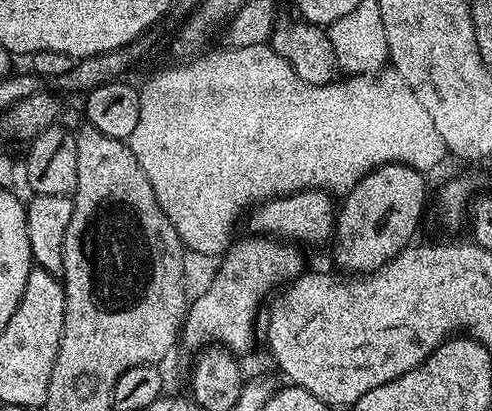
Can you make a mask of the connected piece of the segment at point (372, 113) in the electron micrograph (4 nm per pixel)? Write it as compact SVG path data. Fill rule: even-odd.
M269 43L243 48L226 46L223 49L223 52L210 50L199 54L189 62L175 63L178 64L175 68L166 68L163 72L156 73L146 85L141 85L140 119L136 121L136 130L132 130L128 141L136 162L140 162L140 170L144 170L144 174L148 174L148 182L152 182L156 202L160 202L160 210L164 210L168 222L176 226L176 234L180 234L183 245L191 253L194 251L202 256L221 257L235 239L234 227L237 226L238 219L242 215L243 219L266 200L290 196L293 192L306 192L310 188L318 188L321 192L331 194L345 194L353 190L369 172L385 164L407 164L426 174L429 173L429 168L434 168L442 159L447 159L444 138L440 138L428 110L424 110L416 94L412 94L412 86L408 86L408 82L404 82L398 72L383 70L368 76L338 78L328 84L309 84L304 82L304 78L300 78L300 74L296 74L296 70L292 70L289 62L274 52Z

